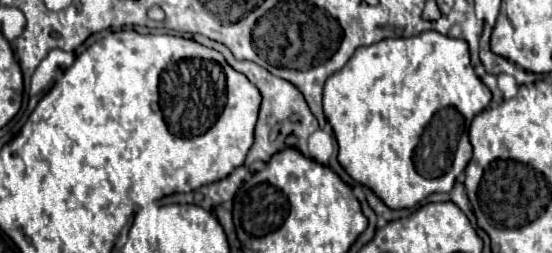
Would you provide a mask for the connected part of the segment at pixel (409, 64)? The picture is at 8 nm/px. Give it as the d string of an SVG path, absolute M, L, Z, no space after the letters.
M423 31L409 39L383 39L359 47L347 65L327 79L323 93L325 117L339 143L339 163L355 181L367 185L391 209L409 209L431 193L447 193L453 189L455 179L471 159L469 125L489 101L491 91L475 75L467 43L437 31Z

